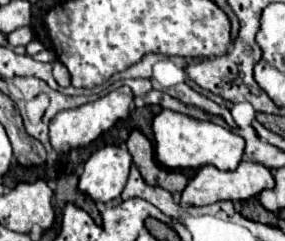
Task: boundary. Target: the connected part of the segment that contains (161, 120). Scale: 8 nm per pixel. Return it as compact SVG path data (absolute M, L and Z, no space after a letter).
M163 110L153 120L153 138L155 138L155 152L157 160L171 170L185 170L185 168L201 168L211 164L219 170L235 170L243 160L245 140L209 120L197 120L187 114L179 114L173 110Z

